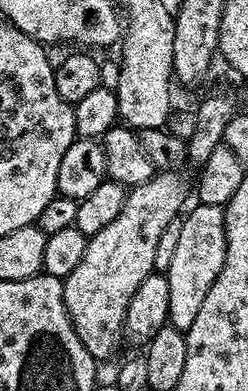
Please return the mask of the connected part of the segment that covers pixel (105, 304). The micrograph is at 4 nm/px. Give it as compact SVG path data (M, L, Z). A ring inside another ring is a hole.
M176 170L157 171L150 182L127 189L122 211L110 226L88 237L86 254L70 274L63 277L64 301L70 322L86 350L98 362L108 360L120 344L126 310L134 290L154 272L154 254L166 226L185 211L184 180Z

